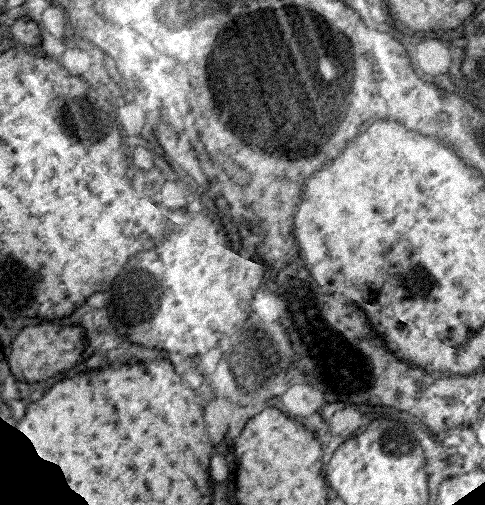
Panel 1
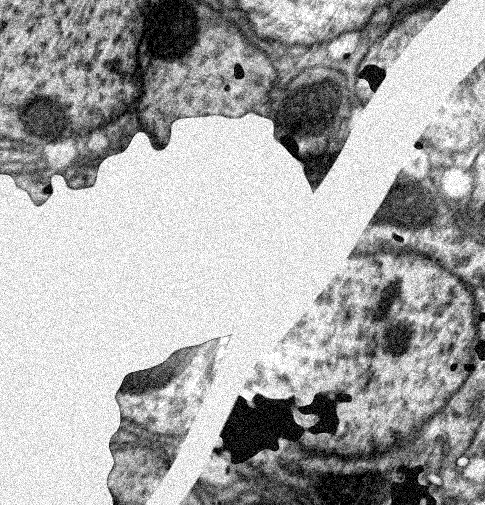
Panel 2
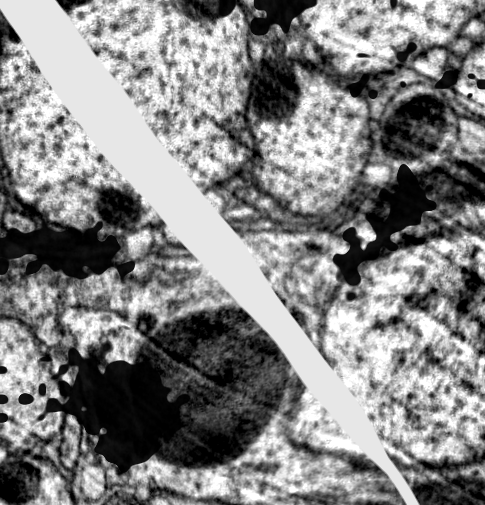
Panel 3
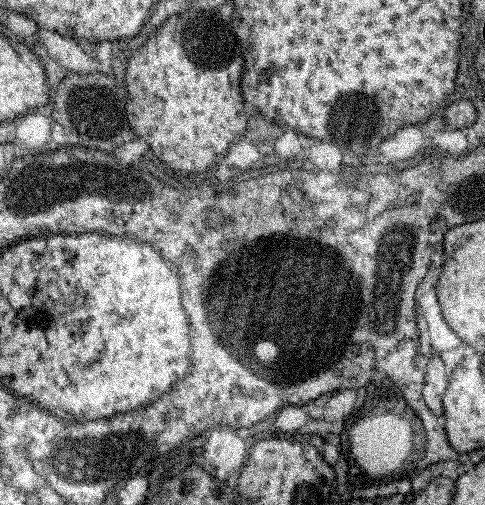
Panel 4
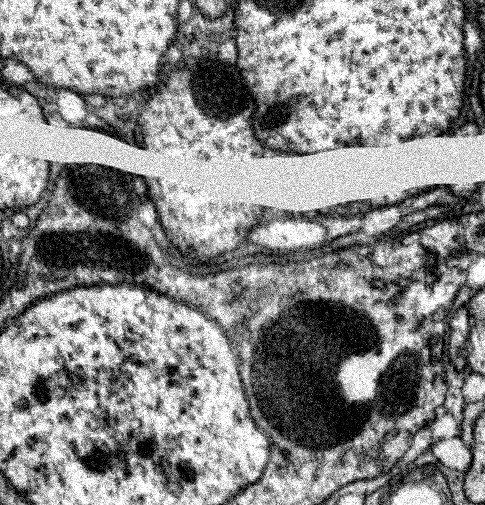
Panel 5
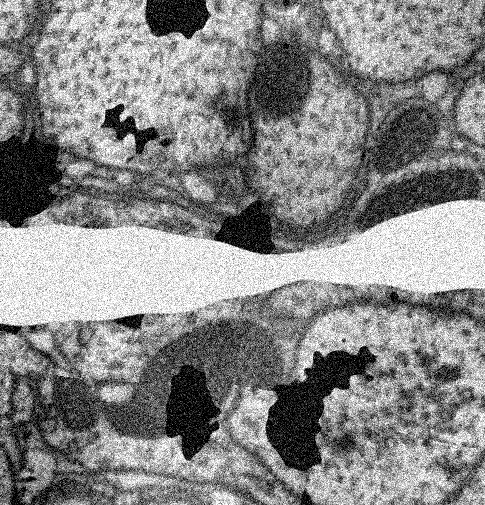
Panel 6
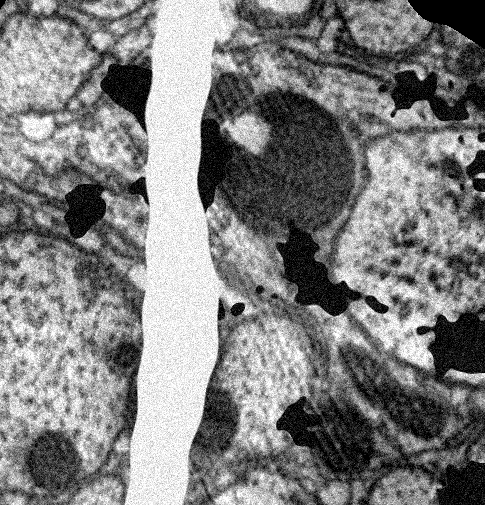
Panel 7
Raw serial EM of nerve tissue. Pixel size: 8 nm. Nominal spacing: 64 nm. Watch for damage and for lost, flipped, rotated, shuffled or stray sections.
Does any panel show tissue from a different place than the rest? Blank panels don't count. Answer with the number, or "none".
none

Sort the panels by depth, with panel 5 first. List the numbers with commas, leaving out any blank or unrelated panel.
5, 7, 6, 3, 2, 1, 4

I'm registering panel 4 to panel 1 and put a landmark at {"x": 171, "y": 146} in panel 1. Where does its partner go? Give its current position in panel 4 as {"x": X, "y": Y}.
{"x": 284, "y": 178}

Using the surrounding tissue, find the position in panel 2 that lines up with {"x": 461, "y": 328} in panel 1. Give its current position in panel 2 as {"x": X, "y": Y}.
{"x": 455, "y": 345}

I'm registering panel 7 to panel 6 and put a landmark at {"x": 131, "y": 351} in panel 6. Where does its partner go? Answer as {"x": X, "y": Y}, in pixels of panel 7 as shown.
{"x": 137, "y": 157}

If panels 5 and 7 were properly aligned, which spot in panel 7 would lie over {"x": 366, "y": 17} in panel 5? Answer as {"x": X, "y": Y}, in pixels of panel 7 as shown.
{"x": 7, "y": 376}

